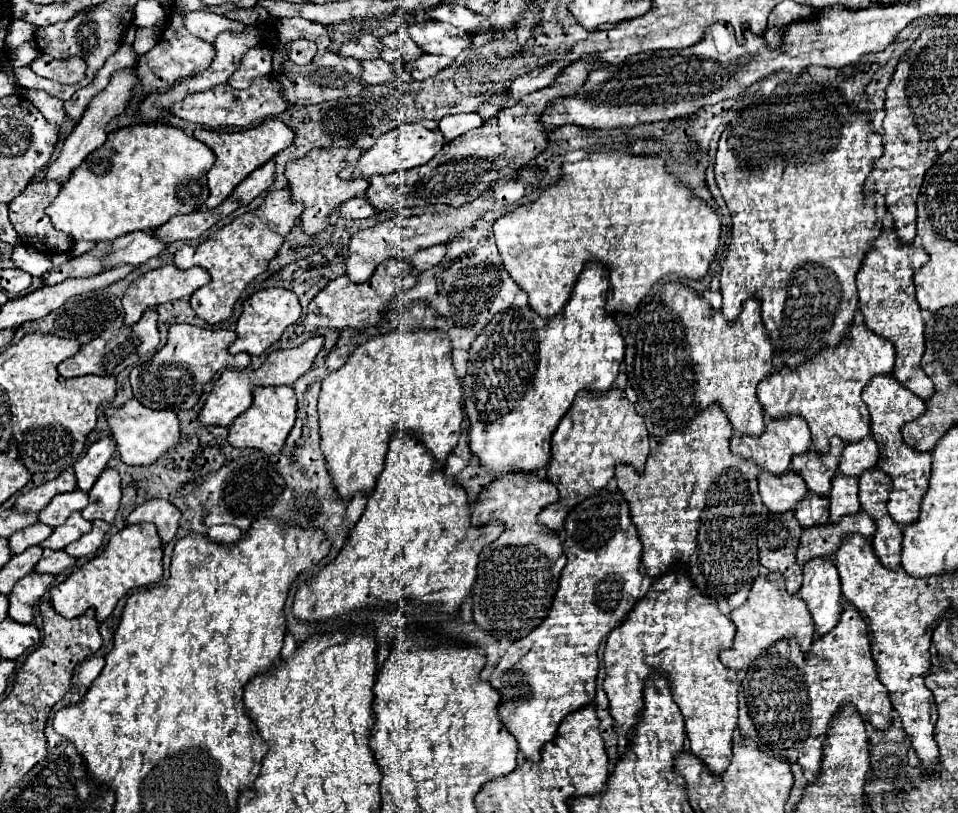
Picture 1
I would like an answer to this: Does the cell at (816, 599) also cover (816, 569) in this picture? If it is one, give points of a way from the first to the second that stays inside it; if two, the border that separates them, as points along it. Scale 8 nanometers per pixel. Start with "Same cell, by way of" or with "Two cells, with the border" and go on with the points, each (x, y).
Same cell, by way of (816, 585), (819, 575)

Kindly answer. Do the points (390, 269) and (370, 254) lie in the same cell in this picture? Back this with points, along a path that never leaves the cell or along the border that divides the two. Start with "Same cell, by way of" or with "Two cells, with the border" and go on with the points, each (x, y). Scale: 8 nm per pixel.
Two cells, with the border (346, 275), (349, 282), (360, 284), (369, 280), (377, 266), (389, 258), (408, 261)

